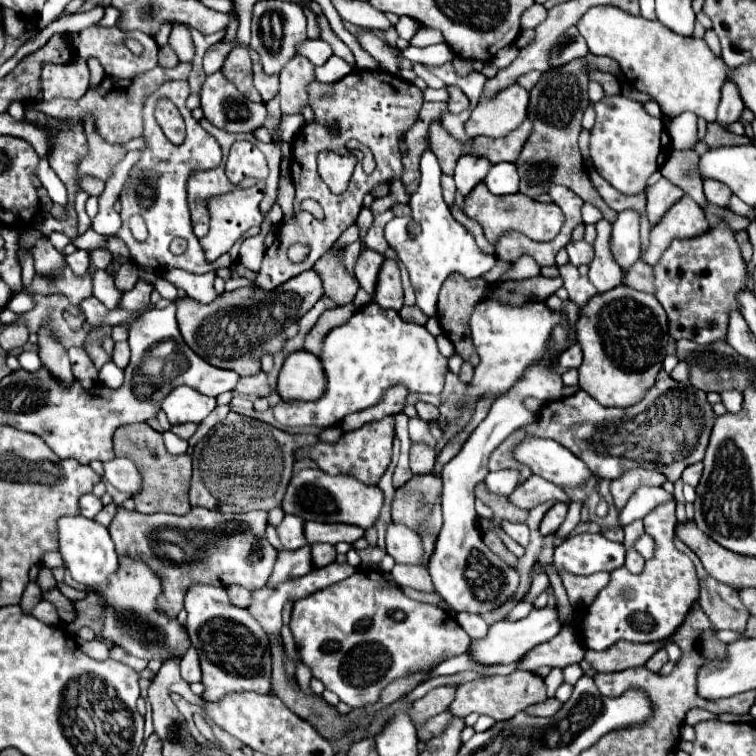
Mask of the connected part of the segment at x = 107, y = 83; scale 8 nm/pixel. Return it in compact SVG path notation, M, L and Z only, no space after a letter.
M179 62L175 68L157 66L149 72L137 74L137 76L127 78L127 80L105 76L101 80L101 84L97 88L89 88L89 92L81 100L63 100L63 98L57 98L57 100L51 100L51 102L47 100L47 102L39 102L37 110L45 112L49 116L57 116L61 120L69 120L69 116L83 120L87 112L93 112L95 118L97 118L97 132L101 134L103 140L107 140L107 142L129 142L129 140L139 138L143 134L143 120L141 120L143 100L167 80L187 80L189 72L191 72L191 62Z

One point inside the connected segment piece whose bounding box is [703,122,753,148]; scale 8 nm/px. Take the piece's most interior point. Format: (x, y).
(716, 136)

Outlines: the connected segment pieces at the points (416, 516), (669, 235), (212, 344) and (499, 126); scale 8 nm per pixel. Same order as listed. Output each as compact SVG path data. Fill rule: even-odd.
M421 474L413 476L407 484L397 488L391 514L393 522L405 524L409 528L417 528L423 518L429 516L431 504L441 494L441 478L435 474Z
M683 196L677 204L669 208L669 212L651 228L649 246L641 254L641 260L647 264L657 264L657 260L663 256L665 248L675 238L691 238L699 236L709 228L709 222L701 210L701 206L689 198Z
M307 270L295 276L293 280L287 280L285 284L277 286L273 292L261 292L255 288L239 288L239 290L217 296L211 304L201 304L191 298L181 298L177 300L177 322L179 322L179 330L185 342L189 344L189 348L195 354L199 354L203 360L207 360L209 364L217 368L227 368L227 370L239 372L241 376L251 376L261 370L259 366L261 354L265 352L275 354L281 350L281 346L285 344L285 340L281 340L281 334L285 332L287 326L291 326L297 320L297 312L311 310L313 304L321 296L323 296L323 284L321 284L319 274L313 270Z
M511 84L509 88L501 88L501 92L497 92L495 96L479 100L465 126L467 136L501 138L509 134L525 120L527 102L529 92L519 84Z

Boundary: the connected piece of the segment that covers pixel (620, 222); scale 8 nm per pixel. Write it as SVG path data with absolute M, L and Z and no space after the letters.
M633 210L619 212L617 220L613 222L611 234L611 254L613 260L623 268L631 268L641 254L639 242L639 214Z

